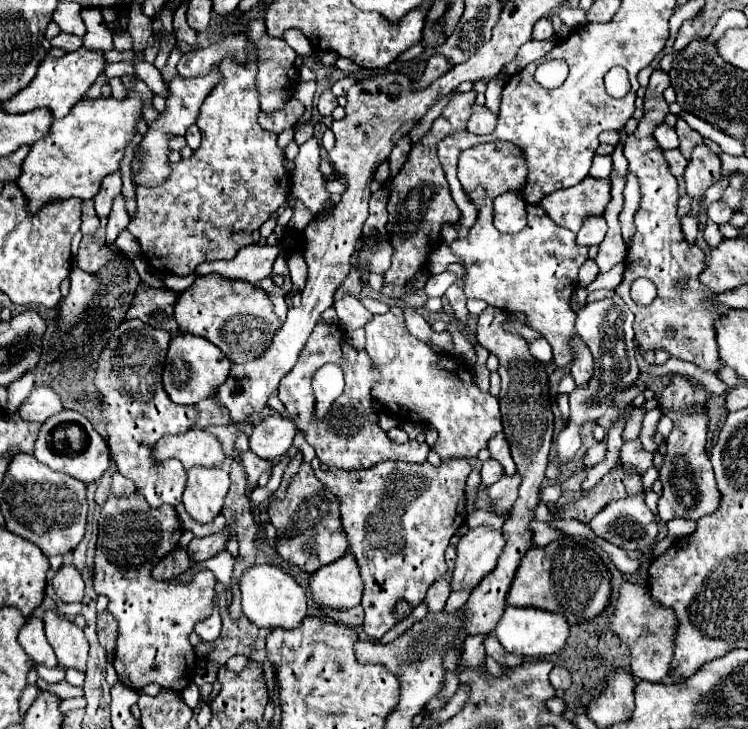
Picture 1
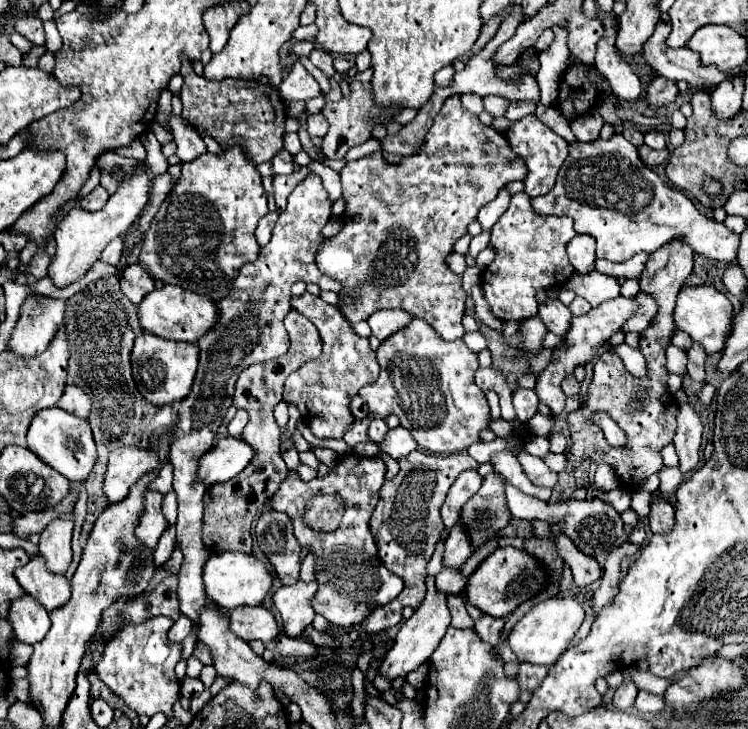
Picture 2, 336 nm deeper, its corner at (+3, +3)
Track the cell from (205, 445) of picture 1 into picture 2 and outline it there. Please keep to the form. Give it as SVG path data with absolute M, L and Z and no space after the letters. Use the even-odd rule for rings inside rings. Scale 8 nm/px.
M121 447L109 453L107 473L105 473L105 495L111 503L117 503L129 495L129 489L145 475L161 467L155 451L139 447Z

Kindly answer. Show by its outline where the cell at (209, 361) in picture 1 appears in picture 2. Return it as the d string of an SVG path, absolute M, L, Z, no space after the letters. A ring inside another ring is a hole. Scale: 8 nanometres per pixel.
M143 333L143 337L137 337L135 341L135 347L131 353L131 365L133 365L133 379L141 395L153 405L159 405L159 407L171 405L175 401L183 401L189 395L189 389L193 385L193 379L199 367L197 345L167 341L153 333Z

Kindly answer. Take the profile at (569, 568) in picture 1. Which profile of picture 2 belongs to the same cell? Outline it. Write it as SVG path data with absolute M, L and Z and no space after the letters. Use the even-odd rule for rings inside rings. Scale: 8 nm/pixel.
M499 547L495 549L469 577L467 587L465 587L465 597L479 607L483 613L491 617L507 617L513 613L523 601L533 599L537 593L545 591L549 585L549 575L545 573L545 565L541 559L533 557L525 549L515 549L515 547Z

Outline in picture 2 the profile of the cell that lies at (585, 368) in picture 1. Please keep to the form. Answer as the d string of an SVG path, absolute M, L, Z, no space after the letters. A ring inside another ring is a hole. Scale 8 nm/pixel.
M547 299L545 305L539 305L539 317L547 325L547 329L559 337L565 337L571 327L571 311L559 299Z

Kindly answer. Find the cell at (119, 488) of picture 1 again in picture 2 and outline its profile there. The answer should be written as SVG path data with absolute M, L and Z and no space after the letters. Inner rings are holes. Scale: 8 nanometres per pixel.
M171 463L163 465L163 469L159 471L157 479L149 485L149 489L151 489L151 491L159 491L159 493L163 493L163 495L173 489L173 465L171 465Z

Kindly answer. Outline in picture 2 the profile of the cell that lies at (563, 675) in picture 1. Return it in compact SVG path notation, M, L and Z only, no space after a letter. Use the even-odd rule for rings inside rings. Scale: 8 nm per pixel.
M507 663L507 675L515 675L519 679L521 689L535 691L547 675L547 669L543 665L533 663Z

